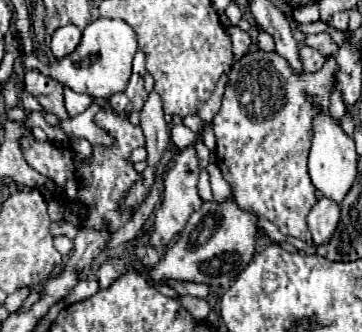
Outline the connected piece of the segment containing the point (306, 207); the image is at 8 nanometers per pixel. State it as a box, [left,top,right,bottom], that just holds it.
[214,51,338,243]

